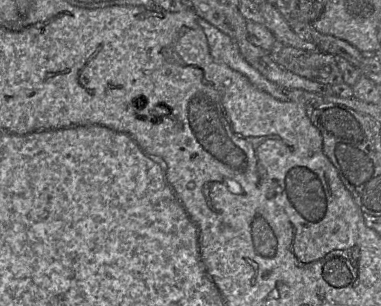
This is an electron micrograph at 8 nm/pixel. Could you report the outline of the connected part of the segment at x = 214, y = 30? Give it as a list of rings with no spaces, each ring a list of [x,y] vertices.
[[[198,17],[197,23],[203,29],[207,38],[210,54],[216,61],[226,64],[231,69],[243,74],[254,86],[270,94],[277,100],[289,100],[284,93],[284,88],[265,78],[245,60],[240,53],[238,43],[234,39],[205,19]]]

